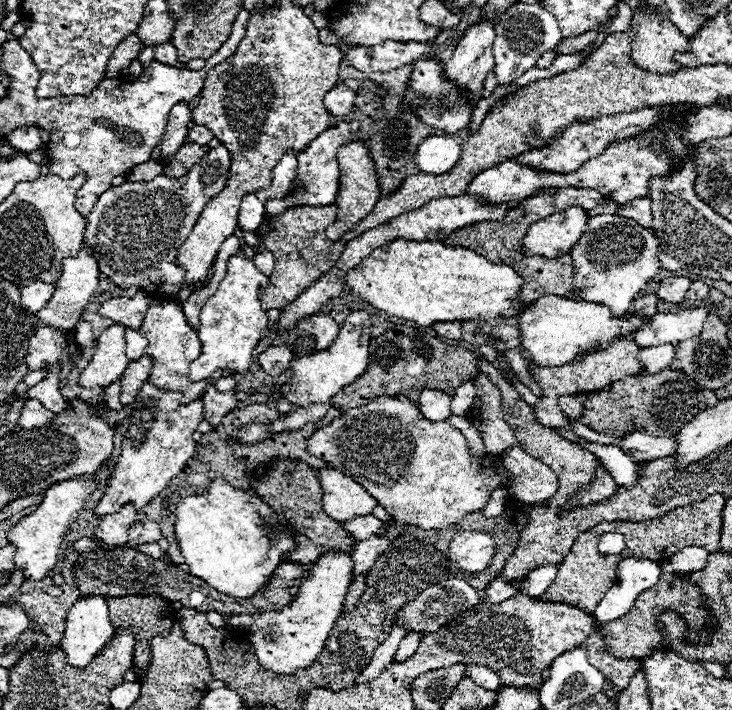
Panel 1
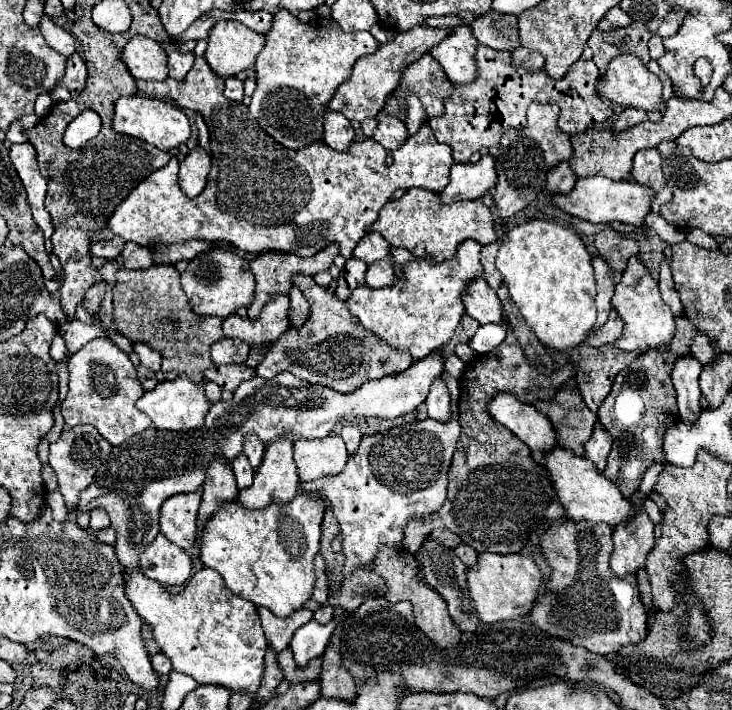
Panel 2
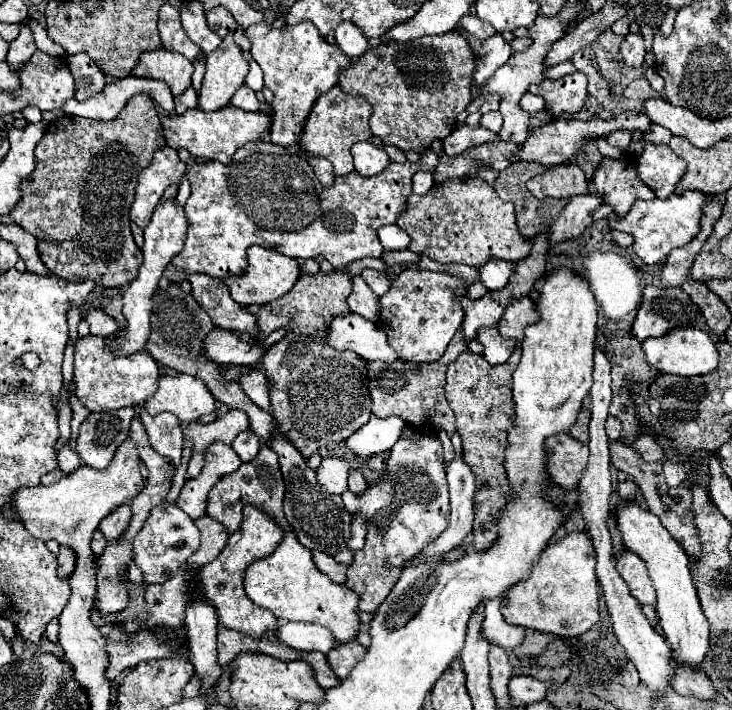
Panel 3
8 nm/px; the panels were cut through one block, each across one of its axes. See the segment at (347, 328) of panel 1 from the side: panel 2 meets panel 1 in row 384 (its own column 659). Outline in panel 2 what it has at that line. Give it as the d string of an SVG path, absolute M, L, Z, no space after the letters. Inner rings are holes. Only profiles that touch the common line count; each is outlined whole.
M634 256L634 258L628 260L626 270L624 270L620 282L616 284L612 306L616 308L618 316L624 322L622 336L614 344L616 348L644 352L648 348L664 346L664 344L668 344L672 340L672 334L676 330L676 326L674 326L674 314L670 312L668 304L664 304L664 300L660 298L658 282L654 280L654 276L650 274L650 270L644 266L644 262L638 256Z

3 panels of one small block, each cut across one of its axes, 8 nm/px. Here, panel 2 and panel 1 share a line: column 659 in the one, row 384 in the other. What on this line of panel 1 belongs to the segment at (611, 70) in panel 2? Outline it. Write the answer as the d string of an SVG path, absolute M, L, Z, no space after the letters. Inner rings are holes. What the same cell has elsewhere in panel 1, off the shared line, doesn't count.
M114 324L98 336L92 362L80 372L78 386L80 388L94 388L94 386L106 388L124 374L128 362L130 360L126 358L124 326Z

